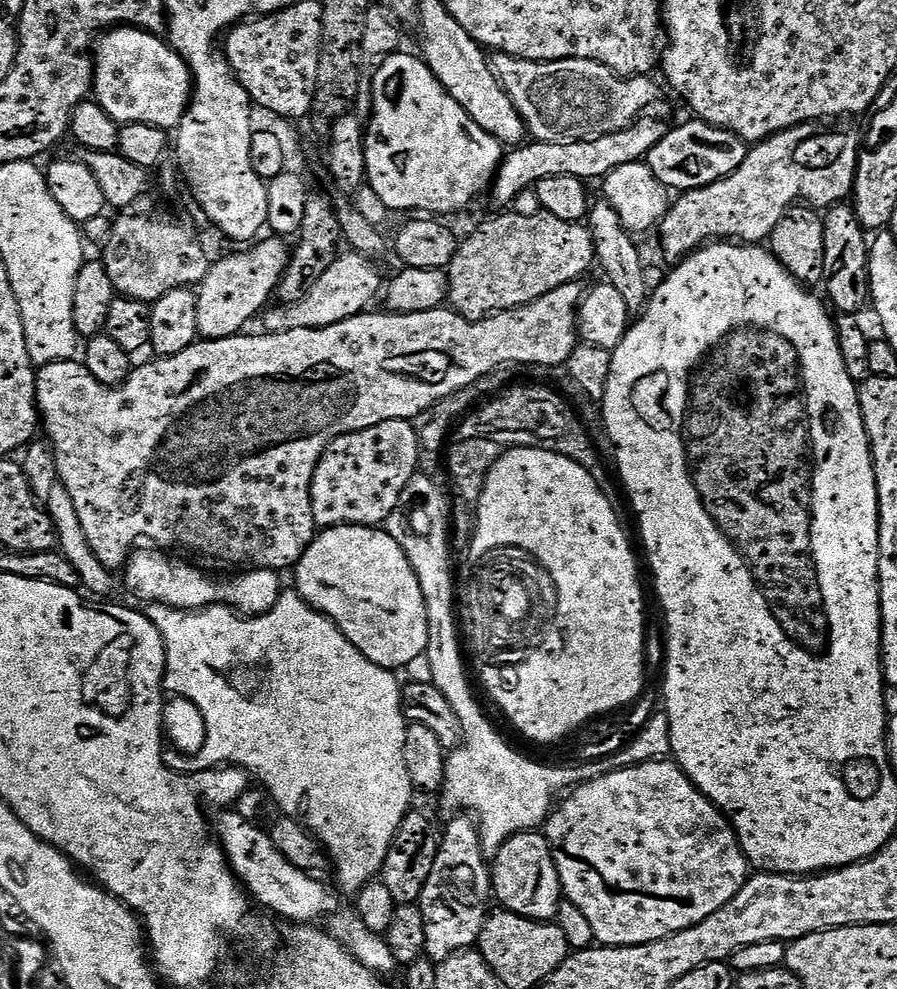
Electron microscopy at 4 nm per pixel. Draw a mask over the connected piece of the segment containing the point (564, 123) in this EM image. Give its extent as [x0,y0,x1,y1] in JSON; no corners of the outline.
[490,54,656,142]

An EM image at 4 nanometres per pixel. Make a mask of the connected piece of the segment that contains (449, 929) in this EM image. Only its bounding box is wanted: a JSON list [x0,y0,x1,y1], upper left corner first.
[418,814,493,962]

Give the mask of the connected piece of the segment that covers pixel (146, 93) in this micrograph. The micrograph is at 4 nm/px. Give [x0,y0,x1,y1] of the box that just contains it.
[92,26,192,130]

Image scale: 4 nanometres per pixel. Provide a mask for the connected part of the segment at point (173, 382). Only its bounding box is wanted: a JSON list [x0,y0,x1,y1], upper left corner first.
[36,282,585,570]

